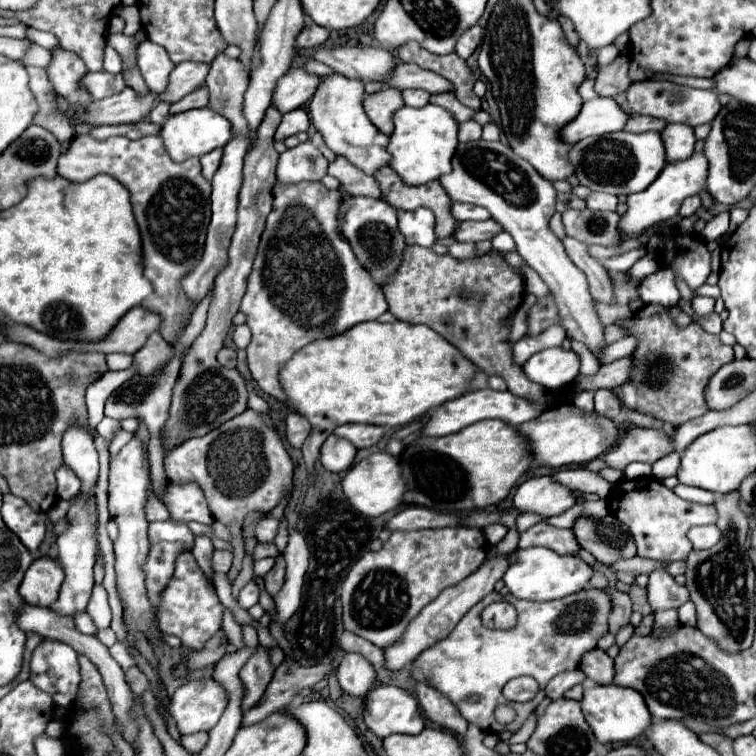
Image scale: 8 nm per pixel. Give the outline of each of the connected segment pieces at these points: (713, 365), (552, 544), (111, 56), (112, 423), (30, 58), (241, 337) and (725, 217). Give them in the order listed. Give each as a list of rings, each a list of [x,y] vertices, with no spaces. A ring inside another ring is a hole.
[[[660,305],[642,307],[632,319],[618,321],[640,343],[634,351],[634,369],[628,383],[620,389],[620,397],[626,407],[644,415],[670,423],[674,429],[682,423],[696,419],[708,411],[704,401],[704,387],[716,369],[734,359],[732,347],[724,345],[718,335],[706,333],[698,323],[688,327],[676,327],[668,317],[668,309]]]
[[[546,521],[532,525],[528,531],[520,533],[520,543],[518,547],[548,547],[560,555],[576,553],[580,551],[580,545],[576,543],[576,535],[572,535],[572,529],[560,529],[554,525],[548,525]]]
[[[106,45],[106,47],[104,47],[103,69],[104,71],[108,71],[109,73],[113,74],[122,72],[120,57],[118,57],[118,53],[116,53],[116,51],[114,51],[110,45]]]
[[[104,417],[104,419],[98,423],[98,427],[96,427],[96,431],[106,439],[108,445],[112,443],[116,431],[120,431],[120,429],[122,429],[122,427],[120,427],[120,421],[116,421],[116,419],[112,419],[112,417]]]
[[[30,45],[30,51],[26,53],[24,63],[38,65],[38,67],[44,67],[46,69],[48,63],[50,63],[50,51],[44,49],[44,47],[40,47],[40,45]]]
[[[248,325],[236,327],[236,331],[234,331],[234,343],[236,343],[238,349],[246,349],[248,347],[248,343],[250,343],[250,329],[248,329]]]
[[[722,211],[722,213],[714,215],[714,217],[706,223],[706,227],[704,227],[704,231],[700,233],[700,237],[702,237],[704,241],[714,241],[714,239],[718,239],[718,237],[724,237],[724,235],[728,233],[728,223],[730,223],[730,213],[728,213],[728,211]]]

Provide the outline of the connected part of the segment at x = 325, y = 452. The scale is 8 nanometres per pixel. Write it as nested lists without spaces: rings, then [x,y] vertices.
[[[332,435],[320,449],[320,463],[324,465],[326,471],[332,473],[346,471],[354,463],[354,457],[356,457],[356,447],[352,447],[352,443],[336,435]]]

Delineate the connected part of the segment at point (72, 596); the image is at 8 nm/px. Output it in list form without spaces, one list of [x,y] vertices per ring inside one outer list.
[[[92,499],[88,503],[76,501],[70,511],[68,511],[68,519],[70,519],[70,527],[66,533],[62,533],[58,537],[58,549],[60,549],[60,565],[66,573],[64,583],[60,587],[60,595],[56,599],[56,603],[50,607],[50,611],[56,611],[56,615],[68,615],[74,617],[80,611],[86,611],[86,605],[90,601],[92,595],[92,587],[94,587],[94,525],[96,525],[96,503],[92,503]]]

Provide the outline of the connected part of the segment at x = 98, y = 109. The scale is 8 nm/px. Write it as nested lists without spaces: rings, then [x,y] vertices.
[[[126,87],[122,93],[118,95],[112,95],[112,97],[106,97],[102,101],[94,101],[92,105],[86,107],[86,121],[92,123],[92,125],[122,125],[122,123],[140,123],[144,121],[150,111],[154,109],[158,101],[158,95],[148,91],[146,95],[138,95],[134,89]]]

